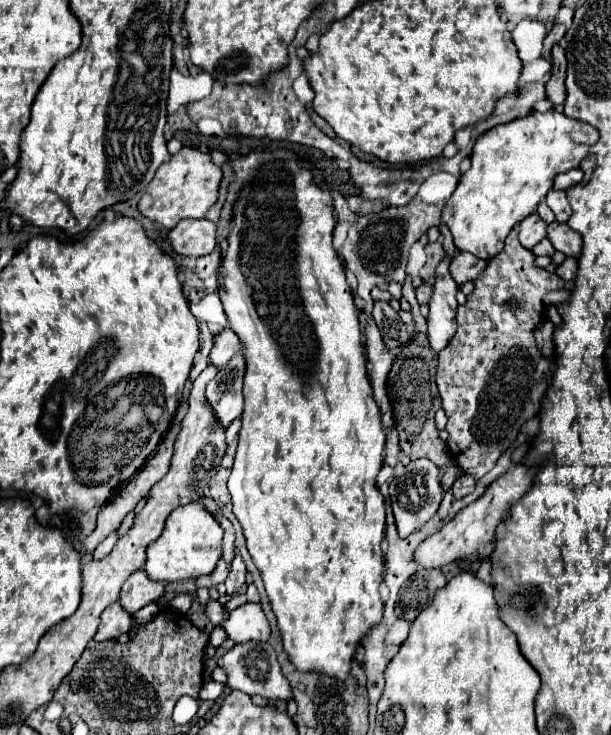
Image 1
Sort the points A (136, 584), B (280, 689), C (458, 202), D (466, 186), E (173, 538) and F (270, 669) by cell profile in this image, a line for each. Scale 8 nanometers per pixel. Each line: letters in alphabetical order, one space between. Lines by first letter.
A
B F
C D
E

